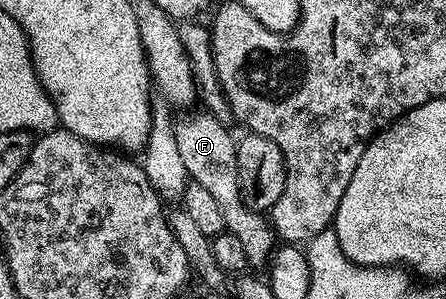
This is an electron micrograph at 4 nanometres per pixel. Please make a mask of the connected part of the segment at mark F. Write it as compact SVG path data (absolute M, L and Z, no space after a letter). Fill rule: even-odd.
M193 112L182 113L185 115L181 119L178 117L173 123L176 143L179 144L180 158L183 160L188 177L195 184L200 184L210 196L215 196L215 201L219 203L219 209L223 211L225 229L228 233L239 236L239 241L247 252L249 266L257 268L255 266L263 265L262 267L264 267L275 251L275 235L270 219L264 213L253 210L242 199L241 181L237 175L237 142L235 138L229 135L228 129L230 127L226 123L220 122L214 114L208 112L202 112L202 114L189 113Z

